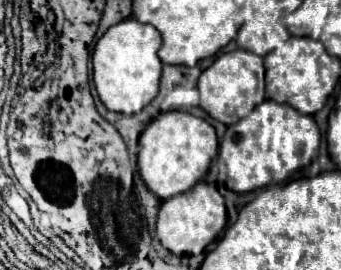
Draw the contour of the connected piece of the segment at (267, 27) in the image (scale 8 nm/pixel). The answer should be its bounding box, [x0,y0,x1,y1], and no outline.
[237,20,291,67]

